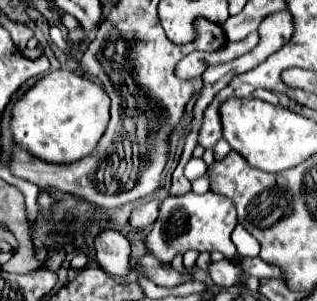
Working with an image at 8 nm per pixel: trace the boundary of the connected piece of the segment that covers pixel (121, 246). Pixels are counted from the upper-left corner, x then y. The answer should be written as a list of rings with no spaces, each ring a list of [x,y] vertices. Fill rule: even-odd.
[[[102,231],[96,237],[96,259],[100,267],[116,279],[126,279],[132,273],[130,243],[118,231]]]

